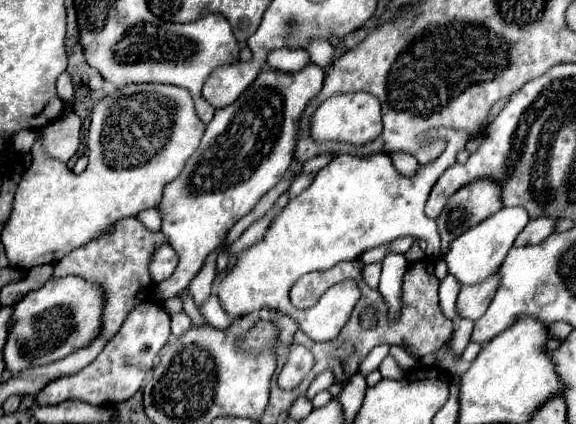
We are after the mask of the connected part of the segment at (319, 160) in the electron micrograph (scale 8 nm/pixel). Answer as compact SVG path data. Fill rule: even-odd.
M320 155L320 157L314 157L314 159L310 159L310 161L304 163L302 173L318 173L324 165L330 163L330 159L332 159L332 155Z

